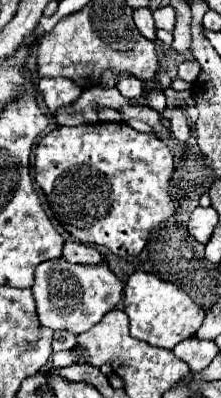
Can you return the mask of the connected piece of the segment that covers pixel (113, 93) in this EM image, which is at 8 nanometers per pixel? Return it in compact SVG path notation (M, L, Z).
M89 87L83 91L81 99L75 101L73 107L61 107L57 109L55 113L55 121L59 125L85 125L94 124L99 121L97 111L101 107L111 107L111 109L117 109L123 119L141 119L145 123L149 123L157 135L163 139L167 135L163 123L161 123L161 117L155 109L151 107L145 107L145 105L133 105L129 103L117 89L103 89L103 87Z

